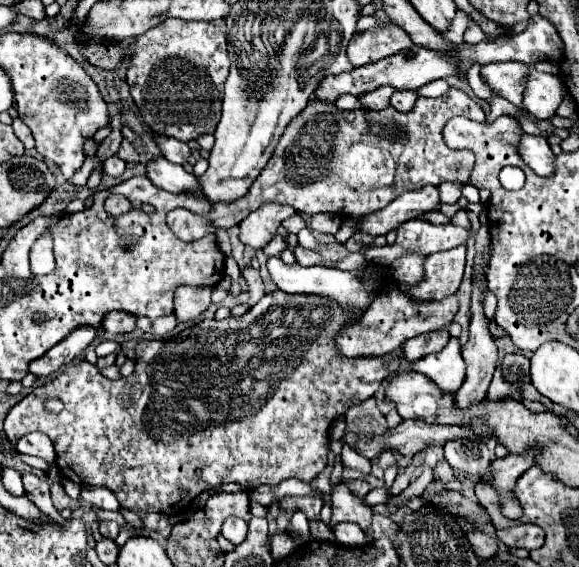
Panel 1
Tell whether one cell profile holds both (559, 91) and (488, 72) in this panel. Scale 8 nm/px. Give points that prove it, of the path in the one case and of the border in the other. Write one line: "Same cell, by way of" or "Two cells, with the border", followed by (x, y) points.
Two cells, with the border (521, 108), (524, 100), (524, 91), (527, 87), (527, 80), (532, 69)

